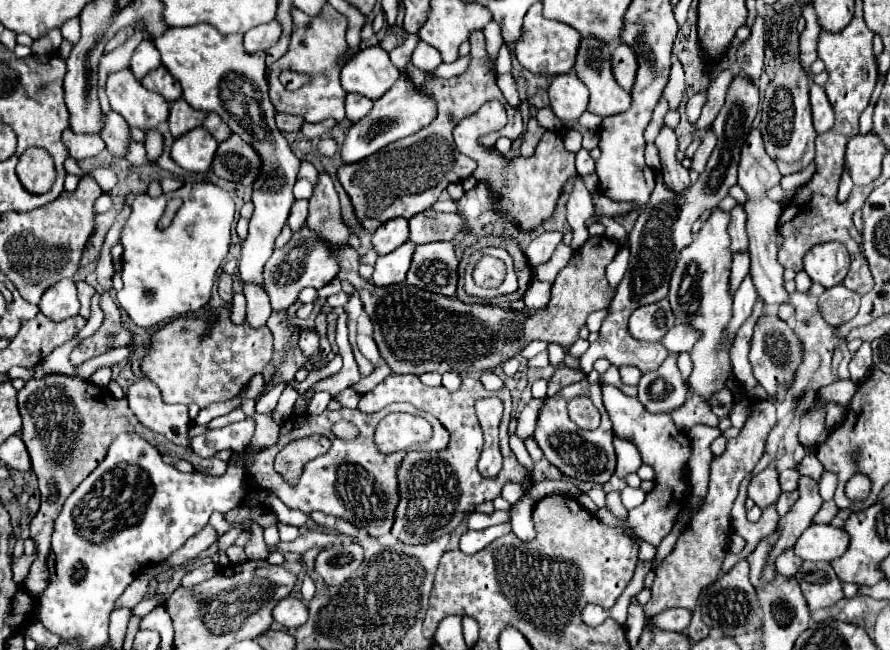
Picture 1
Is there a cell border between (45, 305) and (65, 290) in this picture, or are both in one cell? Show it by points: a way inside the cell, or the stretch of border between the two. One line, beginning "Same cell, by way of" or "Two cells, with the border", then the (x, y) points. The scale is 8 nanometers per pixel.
Same cell, by way of (56, 302)

